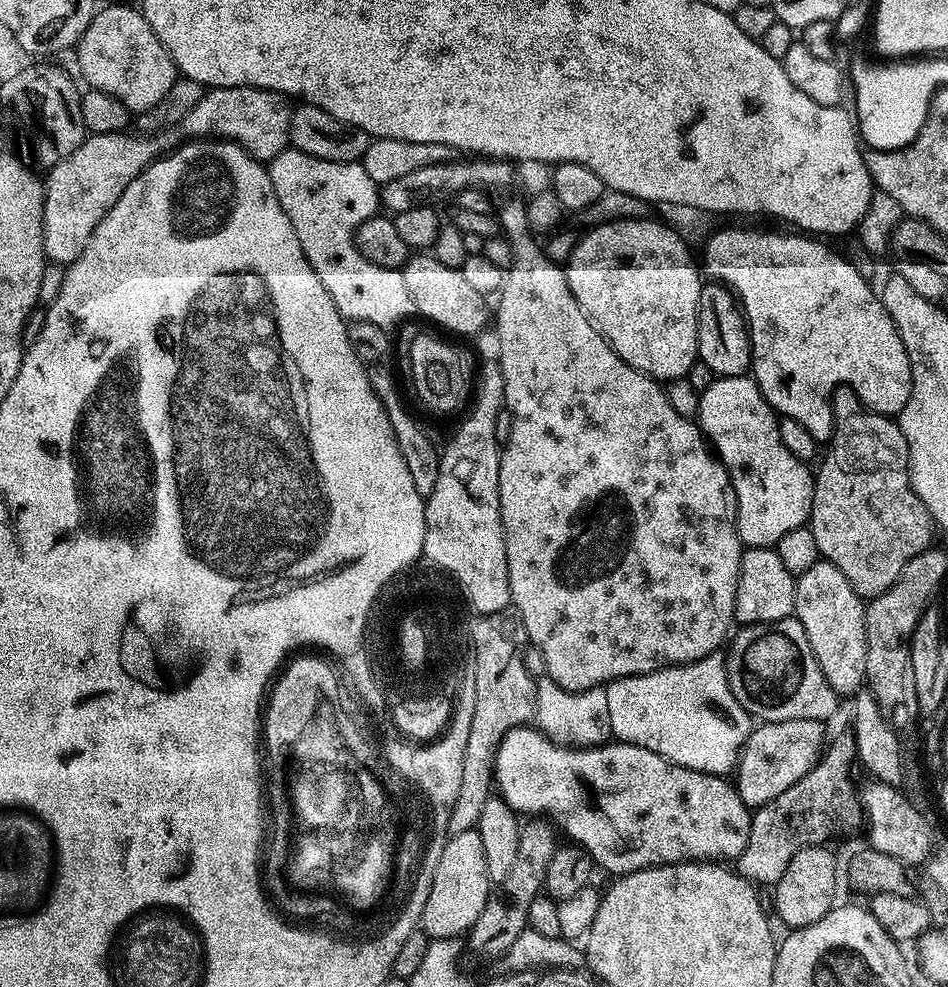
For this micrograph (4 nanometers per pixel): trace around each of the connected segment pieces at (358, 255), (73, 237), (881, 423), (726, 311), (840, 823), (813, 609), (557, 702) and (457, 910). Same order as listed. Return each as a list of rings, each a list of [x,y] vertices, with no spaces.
[[[289,146],[270,161],[267,170],[274,186],[274,194],[278,194],[278,202],[286,218],[290,218],[294,234],[298,234],[298,242],[302,246],[302,254],[306,254],[306,262],[310,262],[312,272],[318,274],[318,282],[326,286],[326,294],[330,294],[334,306],[345,321],[374,322],[374,326],[387,329],[407,321],[416,312],[416,307],[414,298],[410,298],[410,290],[406,290],[403,271],[374,266],[374,262],[367,260],[356,244],[356,231],[371,216],[377,215],[380,204],[380,188],[370,178],[370,174],[366,174],[363,163],[326,162]]]
[[[127,131],[115,132],[114,134],[98,134],[97,136],[89,135],[82,142],[82,146],[78,146],[78,150],[74,150],[71,154],[62,158],[56,165],[49,167],[48,180],[43,181],[44,186],[44,255],[53,265],[56,266],[67,266],[73,264],[75,260],[82,254],[82,250],[90,242],[90,238],[94,234],[94,230],[102,222],[102,218],[111,210],[114,206],[114,202],[118,202],[118,198],[122,198],[122,194],[126,190],[126,186],[130,186],[130,182],[134,182],[134,178],[138,178],[138,174],[144,168],[148,167],[153,160],[157,159],[158,151],[156,152],[155,139],[152,138],[141,138],[139,135],[131,134],[128,136]]]
[[[841,386],[832,393],[832,438],[823,453],[825,462],[832,462],[838,470],[860,472],[870,466],[896,466],[908,470],[908,443],[899,423],[887,415],[865,408],[856,393]]]
[[[719,282],[705,283],[700,289],[700,313],[698,314],[698,346],[696,347],[696,350],[698,353],[698,359],[700,359],[702,362],[706,362],[706,366],[710,366],[713,377],[716,378],[721,376],[743,376],[752,367],[752,339],[748,337],[748,326],[744,319],[744,313],[738,303],[737,297]]]
[[[840,732],[833,740],[831,737],[807,776],[790,786],[790,790],[783,792],[777,800],[755,809],[752,812],[750,838],[746,838],[746,850],[742,850],[738,858],[740,875],[757,886],[775,886],[795,852],[827,845],[831,836],[848,836],[859,824],[861,827],[862,809],[857,791],[852,790],[852,782],[848,778],[848,770],[852,764],[854,766],[855,760],[855,732]]]
[[[821,558],[806,574],[796,577],[796,610],[794,618],[802,622],[810,650],[818,658],[818,666],[838,694],[855,694],[866,684],[866,604],[846,582],[846,574],[829,560]]]
[[[547,678],[536,680],[536,715],[534,724],[555,744],[571,748],[594,748],[613,739],[610,726],[610,709],[606,706],[606,687],[597,686],[590,690],[571,692],[558,682]]]
[[[473,830],[466,834],[454,834],[453,836],[449,836],[448,839],[444,841],[444,849],[438,858],[438,866],[434,866],[434,878],[430,886],[430,894],[426,894],[426,906],[420,915],[419,927],[432,940],[455,940],[463,937],[465,934],[471,932],[474,922],[478,922],[478,918],[482,914],[486,902],[490,899],[490,891],[488,892],[488,888],[490,889],[490,881],[488,879],[488,871],[486,870],[486,854],[482,851],[482,838],[480,835]]]

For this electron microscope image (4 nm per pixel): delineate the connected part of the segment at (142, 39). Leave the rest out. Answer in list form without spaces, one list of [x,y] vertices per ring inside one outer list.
[[[128,4],[101,7],[92,17],[90,26],[86,26],[79,44],[74,49],[74,55],[76,64],[88,83],[87,87],[91,90],[102,90],[102,94],[110,94],[110,98],[118,98],[118,102],[122,102],[122,106],[126,106],[133,114],[150,110],[150,106],[158,106],[158,102],[166,98],[170,86],[174,86],[178,79],[176,63],[170,58],[166,46],[158,42],[150,22],[146,22],[143,11],[139,7],[131,8]]]

